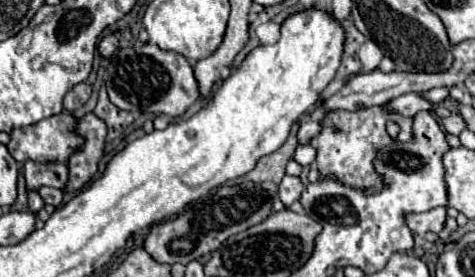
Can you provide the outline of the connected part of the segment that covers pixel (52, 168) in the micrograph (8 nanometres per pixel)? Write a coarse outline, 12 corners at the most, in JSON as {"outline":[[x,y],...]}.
{"outline":[[60,161],[24,163],[28,189],[62,189],[68,165]]}

